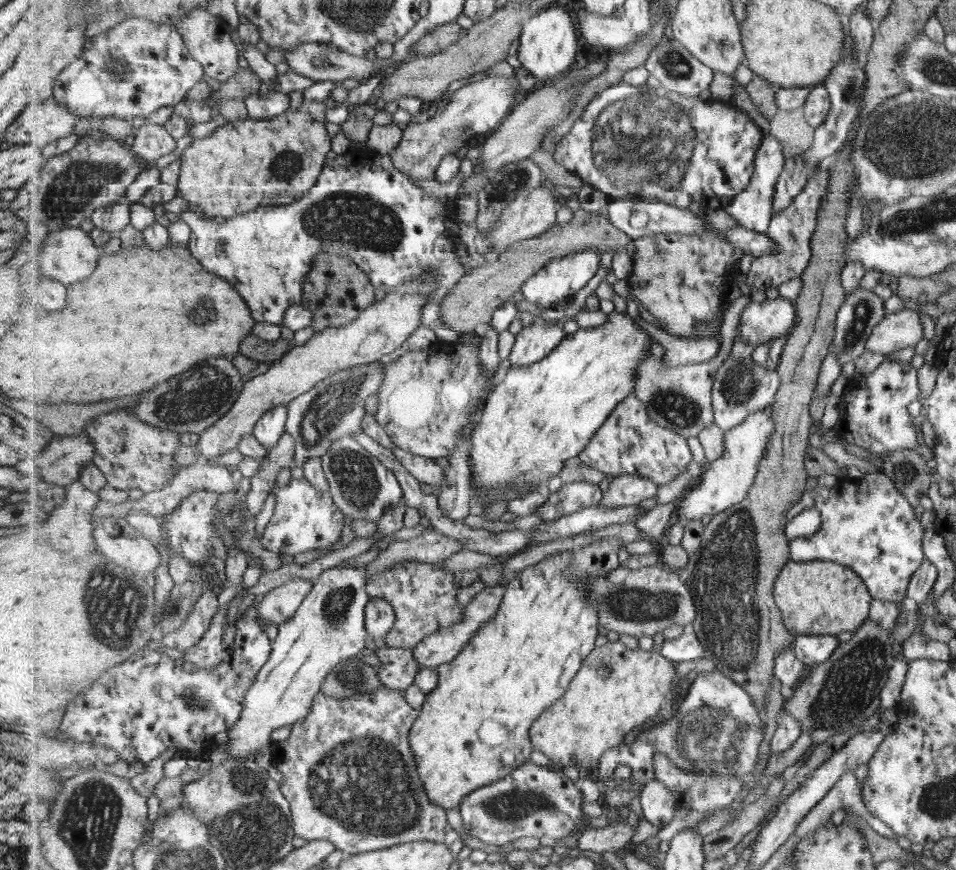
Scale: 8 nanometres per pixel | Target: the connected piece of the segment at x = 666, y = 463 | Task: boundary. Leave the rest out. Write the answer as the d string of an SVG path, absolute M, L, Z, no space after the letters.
M633 392L619 403L579 458L609 478L632 474L651 478L658 486L663 486L673 482L681 472L685 473L689 462L693 460L693 454L684 436L653 423L646 404Z

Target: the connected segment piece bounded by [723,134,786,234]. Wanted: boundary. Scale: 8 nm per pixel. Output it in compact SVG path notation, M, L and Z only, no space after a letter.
M767 134L764 143L761 144L758 156L756 157L756 172L754 173L752 184L746 192L737 194L732 202L723 210L736 221L740 226L748 230L768 234L773 218L773 197L775 197L776 185L783 173L786 159L783 156L783 148L775 136Z

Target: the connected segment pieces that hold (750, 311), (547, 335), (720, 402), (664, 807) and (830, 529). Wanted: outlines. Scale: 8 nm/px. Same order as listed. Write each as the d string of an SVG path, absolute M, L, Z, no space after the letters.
M766 298L762 302L751 302L741 314L739 334L741 340L757 348L783 335L791 335L793 327L797 325L797 308L795 301L785 298L771 300Z
M534 323L522 328L509 355L511 366L529 366L547 358L565 337L560 323Z
M729 355L717 371L717 380L713 385L714 423L726 432L740 426L751 414L761 413L763 408L772 406L780 386L778 369L767 369L753 362L752 357L735 358Z
M649 782L640 799L644 816L657 826L667 826L675 818L675 806L679 805L675 795L663 782Z
M883 472L871 473L869 478L871 478L871 486L867 486L867 490L861 490L863 484L857 484L853 479L853 482L845 482L843 486L839 482L839 488L835 492L831 490L827 496L825 494L809 496L808 492L805 493L801 502L788 512L788 520L793 520L803 509L817 507L823 515L823 524L817 534L799 536L791 540L789 544L791 558L797 562L831 561L848 566L861 575L874 599L899 604L901 598L905 596L905 590L908 590L909 576L917 570L919 562L923 561L923 554L921 554L921 532L923 530L911 512L911 502L901 492L895 490L893 480Z

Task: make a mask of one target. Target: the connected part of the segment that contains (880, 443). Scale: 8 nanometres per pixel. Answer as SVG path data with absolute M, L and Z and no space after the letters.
M882 361L876 368L847 384L840 399L839 428L848 435L852 443L867 449L876 457L886 458L901 448L912 449L917 442L915 428L911 426L907 404L915 402L919 395L915 370L909 362Z

